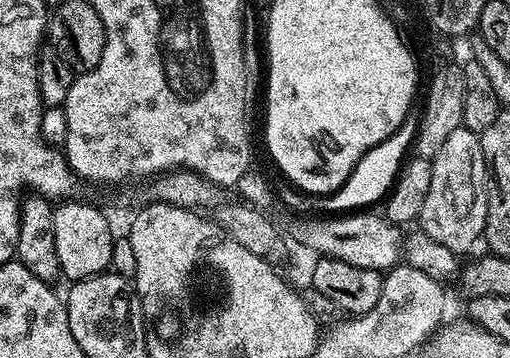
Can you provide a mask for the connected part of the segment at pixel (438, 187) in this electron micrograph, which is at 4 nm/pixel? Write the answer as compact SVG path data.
M460 128L452 131L452 135L448 135L448 139L444 143L444 147L440 147L440 151L431 160L432 183L429 184L428 195L425 196L423 210L420 211L417 220L422 223L420 225L421 232L426 233L438 243L450 248L457 255L464 255L474 244L479 244L480 238L486 232L486 216L488 215L488 195L486 194L486 168L484 167L484 151L482 150L482 139L477 133L473 133L471 129Z

